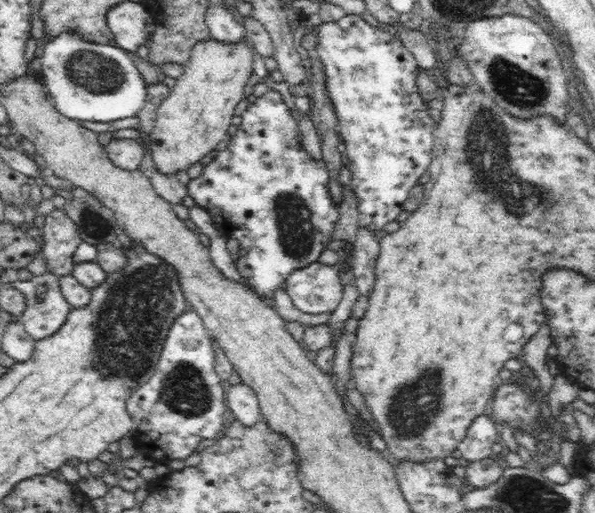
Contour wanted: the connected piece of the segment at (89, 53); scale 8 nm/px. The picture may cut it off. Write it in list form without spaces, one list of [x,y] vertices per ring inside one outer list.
[[[65,33],[46,43],[41,56],[41,79],[49,90],[55,108],[66,117],[79,122],[110,123],[137,116],[144,108],[151,84],[141,74],[136,62],[124,49],[116,45],[90,44],[75,35]]]

